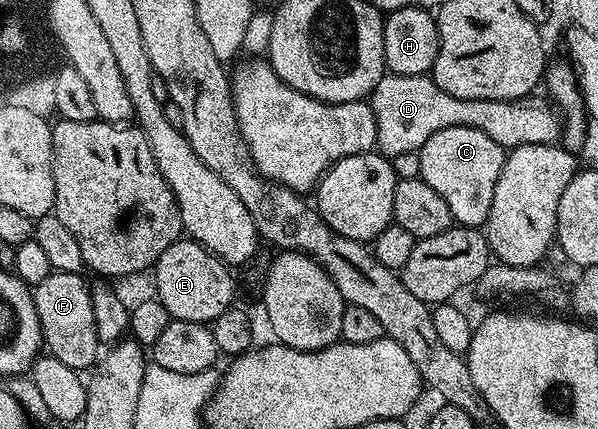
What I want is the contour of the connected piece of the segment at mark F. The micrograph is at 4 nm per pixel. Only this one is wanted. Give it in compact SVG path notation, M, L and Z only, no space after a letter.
M54 270L43 282L38 282L31 289L34 298L34 310L38 310L40 338L47 355L58 359L63 365L83 373L84 368L91 369L102 355L102 345L98 338L98 326L94 326L94 302L89 281L84 281L76 272Z

